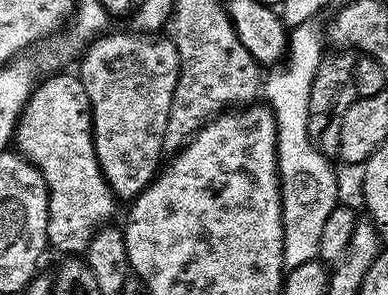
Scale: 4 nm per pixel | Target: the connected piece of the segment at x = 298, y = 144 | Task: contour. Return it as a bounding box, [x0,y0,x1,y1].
[264,23,340,270]

